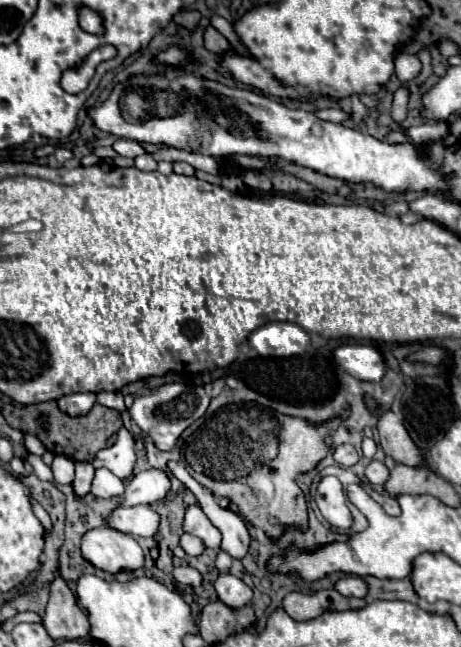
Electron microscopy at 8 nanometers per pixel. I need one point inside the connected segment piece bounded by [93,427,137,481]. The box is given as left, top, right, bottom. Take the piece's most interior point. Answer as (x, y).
(120, 458)

